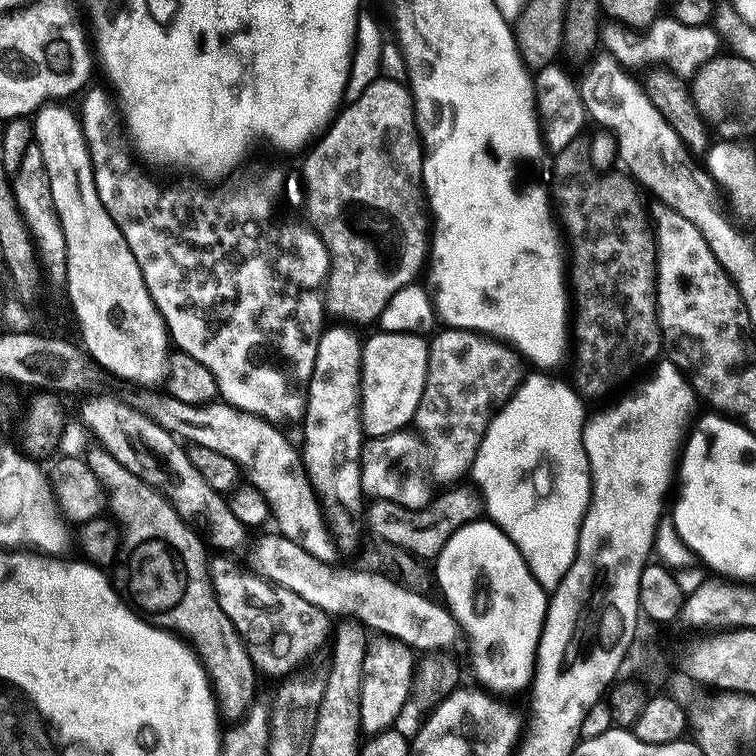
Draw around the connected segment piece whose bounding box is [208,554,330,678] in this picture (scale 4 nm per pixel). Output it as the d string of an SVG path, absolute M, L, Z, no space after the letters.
M216 554L208 562L208 573L214 586L214 594L218 598L218 606L222 606L226 618L230 618L230 622L234 622L234 630L238 630L240 640L246 646L252 663L256 665L257 669L263 675L265 672L268 676L287 677L309 659L307 656L311 652L316 651L323 644L327 634L329 637L330 617L328 613L318 606L306 602L306 598L302 598L285 588L279 588L270 580L265 580L255 571L252 573L247 572L244 568L239 568L234 561L227 560L227 558L229 558L227 555Z

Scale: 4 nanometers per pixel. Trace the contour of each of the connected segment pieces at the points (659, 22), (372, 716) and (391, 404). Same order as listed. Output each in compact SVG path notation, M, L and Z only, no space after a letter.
M664 14L657 18L642 35L639 35L642 37L638 40L631 40L624 35L628 34L625 34L621 27L604 26L600 29L599 43L602 48L604 44L603 51L607 55L613 56L628 70L636 70L639 64L665 64L669 73L680 78L692 78L704 64L722 52L722 41L715 27L682 26L682 22L678 22L672 14Z
M380 638L377 641L367 649L361 675L360 726L368 734L389 731L412 692L413 649L400 640Z
M373 331L372 337L363 341L362 378L360 379L360 416L364 419L364 431L369 437L389 436L407 429L415 421L416 411L422 402L422 390L428 373L429 341L422 336L405 332Z

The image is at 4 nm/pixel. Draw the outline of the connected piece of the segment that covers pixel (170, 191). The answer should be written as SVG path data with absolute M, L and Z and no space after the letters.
M89 87L83 93L84 101L81 102L80 108L78 107L78 117L81 130L84 131L86 138L88 156L92 159L94 186L98 190L98 198L102 198L102 206L106 206L110 218L114 218L118 230L122 230L122 238L126 238L126 246L130 246L130 254L134 254L134 258L138 258L138 266L142 270L146 290L150 290L150 298L162 314L171 343L190 358L198 358L198 362L202 362L202 366L206 366L206 370L210 370L210 374L214 374L218 396L223 403L230 404L240 412L248 412L258 419L266 420L277 426L285 426L284 424L290 423L291 420L303 421L308 406L308 383L312 381L314 362L318 358L318 342L326 327L326 321L324 321L326 285L332 267L332 259L328 257L328 251L322 238L312 228L305 209L301 207L302 192L297 181L295 184L294 181L288 180L288 172L280 164L252 164L249 168L242 169L241 172L233 171L231 175L224 178L229 178L229 180L224 180L221 184L214 185L213 188L207 188L204 184L187 184L184 180L178 181L177 184L159 184L132 157L134 148L126 135L126 128L122 123L122 116L118 111L118 104L113 93L111 92L111 96L104 88L91 88Z

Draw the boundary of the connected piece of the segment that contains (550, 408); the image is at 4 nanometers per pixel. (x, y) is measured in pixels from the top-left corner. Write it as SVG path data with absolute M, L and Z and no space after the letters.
M525 375L517 384L515 391L495 409L494 415L489 419L488 428L485 429L484 435L480 438L476 457L472 460L470 477L472 476L473 482L477 484L475 487L482 497L482 508L487 519L497 524L508 535L510 542L514 542L514 546L518 546L526 566L530 566L530 574L534 574L534 578L543 586L545 592L551 594L556 591L556 587L562 582L562 578L566 578L566 570L570 570L570 566L576 557L578 534L584 516L588 513L588 504L592 501L592 471L590 470L590 462L586 458L586 450L583 448L583 428L586 423L586 411L584 412L583 402L585 403L585 401L582 399L581 393L575 387L571 386L570 388L558 380L551 380L548 377L551 375L536 375L540 376Z

